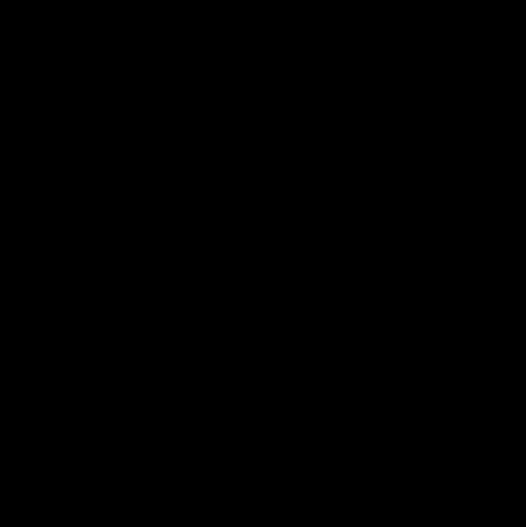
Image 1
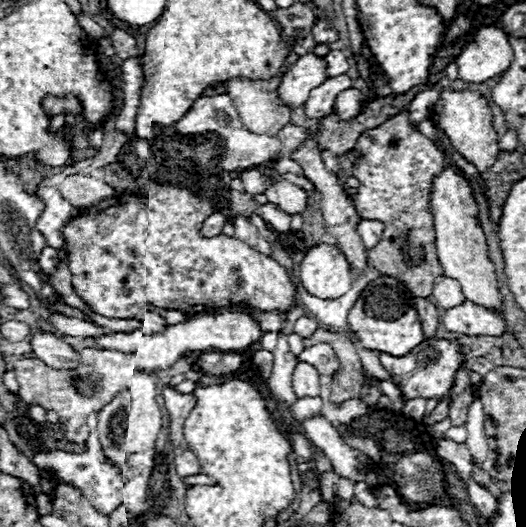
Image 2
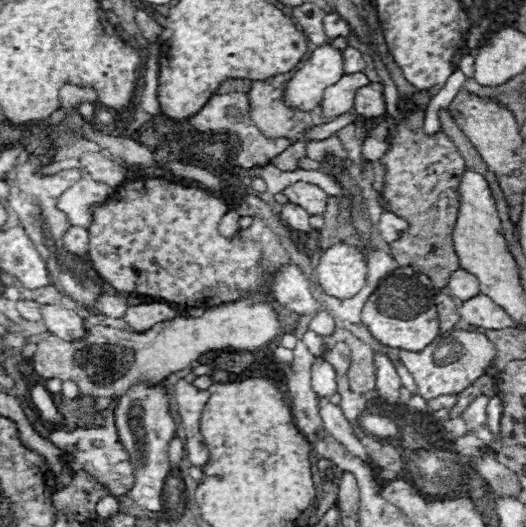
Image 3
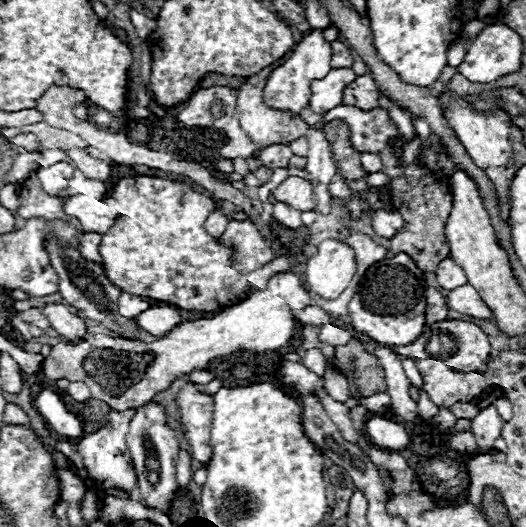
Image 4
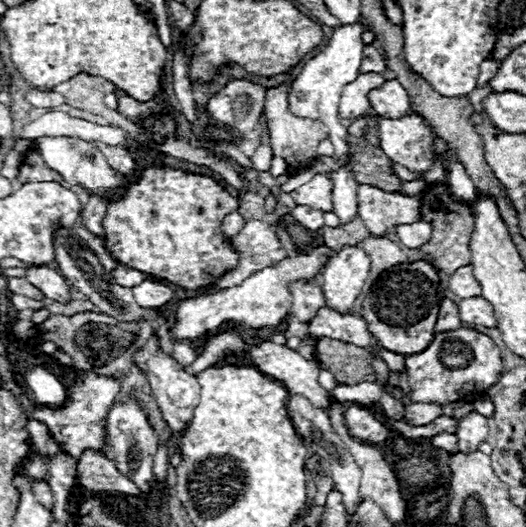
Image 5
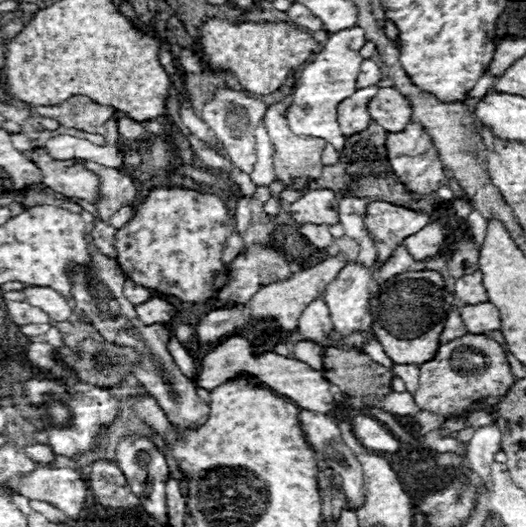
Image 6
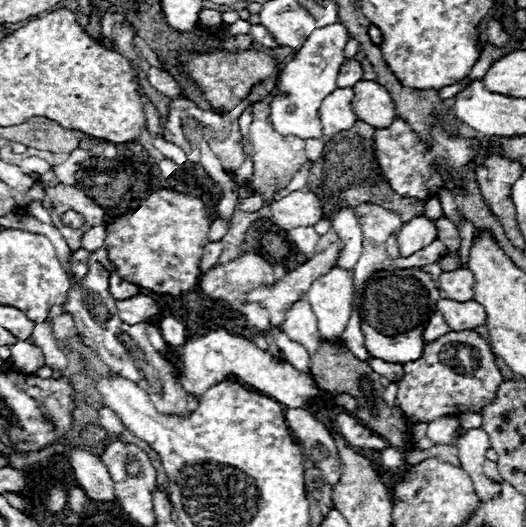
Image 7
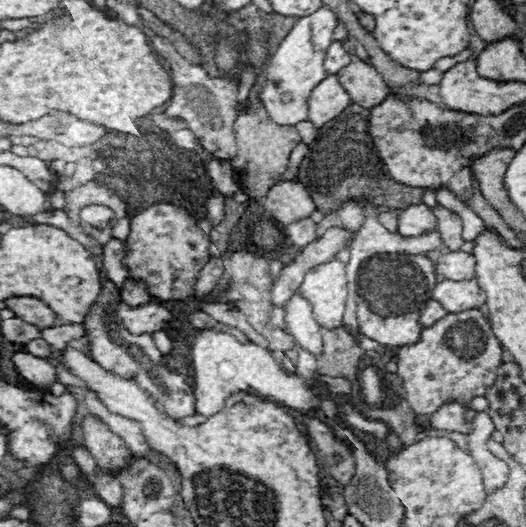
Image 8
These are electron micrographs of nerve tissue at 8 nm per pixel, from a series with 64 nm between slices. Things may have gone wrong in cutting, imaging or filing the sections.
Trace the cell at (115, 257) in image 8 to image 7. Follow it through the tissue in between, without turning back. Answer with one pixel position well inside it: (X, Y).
(78, 259)

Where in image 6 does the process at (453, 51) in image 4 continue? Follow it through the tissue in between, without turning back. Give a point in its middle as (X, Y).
(486, 84)

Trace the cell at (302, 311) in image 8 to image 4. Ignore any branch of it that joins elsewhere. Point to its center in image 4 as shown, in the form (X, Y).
(286, 293)

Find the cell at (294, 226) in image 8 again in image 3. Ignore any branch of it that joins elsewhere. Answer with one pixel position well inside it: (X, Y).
(298, 219)

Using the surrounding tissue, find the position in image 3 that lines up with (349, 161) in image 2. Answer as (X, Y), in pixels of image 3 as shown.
(367, 157)

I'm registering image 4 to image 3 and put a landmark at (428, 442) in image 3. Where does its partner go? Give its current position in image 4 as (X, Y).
(439, 448)

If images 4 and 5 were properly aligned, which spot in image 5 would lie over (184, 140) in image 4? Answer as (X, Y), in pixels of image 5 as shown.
(211, 132)

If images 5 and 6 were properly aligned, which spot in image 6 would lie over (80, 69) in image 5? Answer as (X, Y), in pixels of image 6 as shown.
(79, 90)

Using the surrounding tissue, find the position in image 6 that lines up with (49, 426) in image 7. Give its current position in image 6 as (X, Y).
(62, 426)

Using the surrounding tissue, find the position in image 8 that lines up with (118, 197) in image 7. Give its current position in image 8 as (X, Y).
(142, 188)

